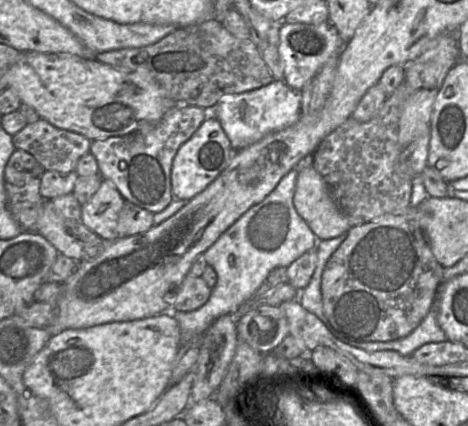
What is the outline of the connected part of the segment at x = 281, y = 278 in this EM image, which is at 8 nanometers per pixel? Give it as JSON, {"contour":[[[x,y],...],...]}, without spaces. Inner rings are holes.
{"contour":[[[285,267],[273,269],[261,286],[237,309],[235,317],[241,317],[250,310],[262,305],[280,305],[290,300],[298,300],[301,290],[291,285]]]}

